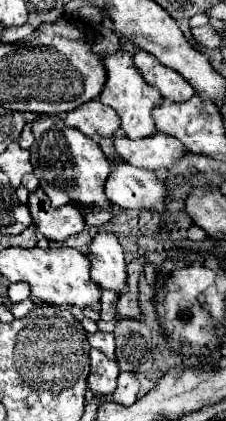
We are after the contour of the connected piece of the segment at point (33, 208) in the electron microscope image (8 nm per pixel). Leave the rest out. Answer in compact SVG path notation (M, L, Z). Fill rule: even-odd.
M42 189L30 193L28 209L34 223L38 225L38 233L42 233L48 241L64 241L72 235L78 235L86 227L80 209L72 205L64 205L64 209L54 209L48 197L44 197Z

